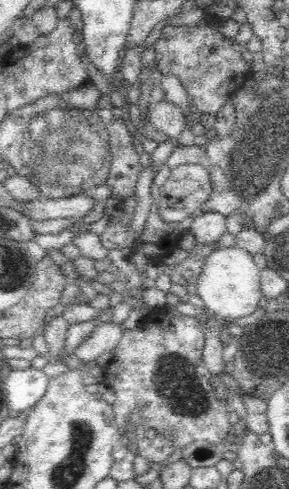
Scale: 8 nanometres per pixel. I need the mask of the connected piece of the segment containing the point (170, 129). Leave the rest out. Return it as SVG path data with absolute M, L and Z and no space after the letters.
M167 100L151 102L147 118L155 130L166 134L170 139L176 139L188 123L185 112Z

